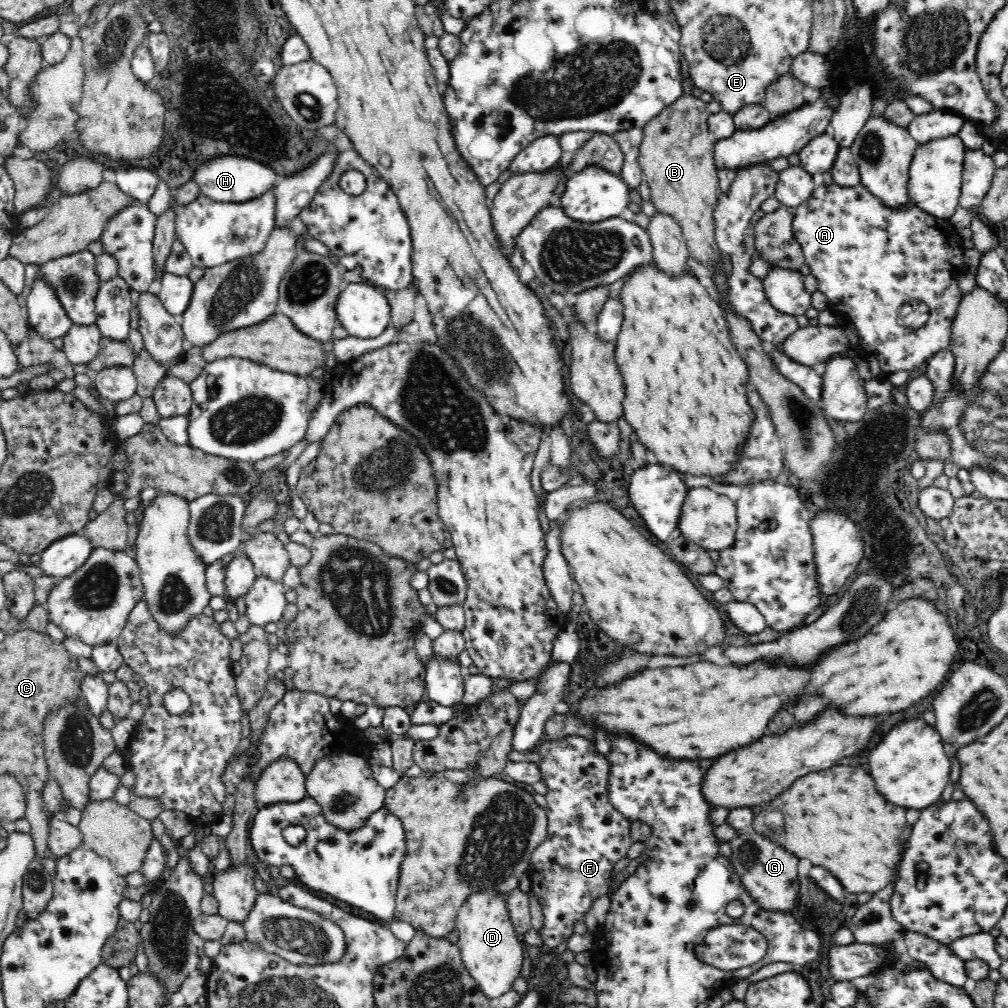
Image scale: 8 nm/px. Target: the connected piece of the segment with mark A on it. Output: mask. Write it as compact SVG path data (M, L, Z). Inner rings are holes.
M823 184L814 189L810 198L789 208L789 211L793 213L794 237L802 247L811 273L817 278L817 290L826 295L830 302L829 308L854 328L860 345L858 348L862 348L873 378L889 378L898 371L914 375L923 371L924 365L934 354L948 349L951 328L964 296L958 289L958 276L965 269L965 250L960 246L957 230L951 224L914 205L886 205L862 184ZM910 298L918 298L929 306L929 321L916 330L904 326L900 317L900 307Z

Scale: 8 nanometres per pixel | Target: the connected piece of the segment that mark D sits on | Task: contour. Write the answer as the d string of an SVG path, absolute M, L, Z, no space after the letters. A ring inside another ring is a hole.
M478 892L470 895L458 909L455 928L460 934L456 945L460 948L464 968L476 981L482 994L491 1000L510 992L514 980L520 976L524 946L507 910L504 909L503 896L495 892Z

